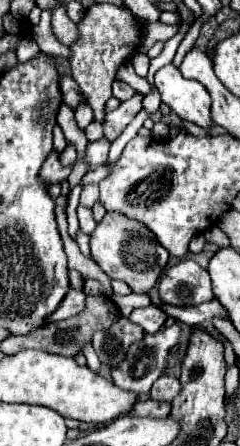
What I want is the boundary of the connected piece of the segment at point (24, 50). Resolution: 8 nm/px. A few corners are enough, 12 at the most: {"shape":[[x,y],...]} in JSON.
{"shape":[[23,39],[17,61],[25,63],[39,53],[35,39]]}

